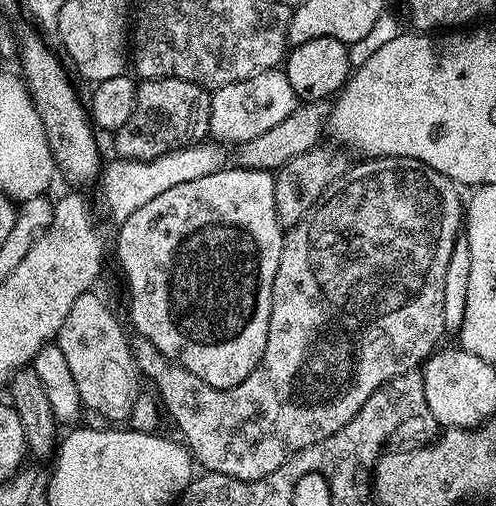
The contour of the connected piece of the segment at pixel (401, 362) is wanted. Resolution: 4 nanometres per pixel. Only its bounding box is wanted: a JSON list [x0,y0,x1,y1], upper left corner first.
[130,156,464,482]

